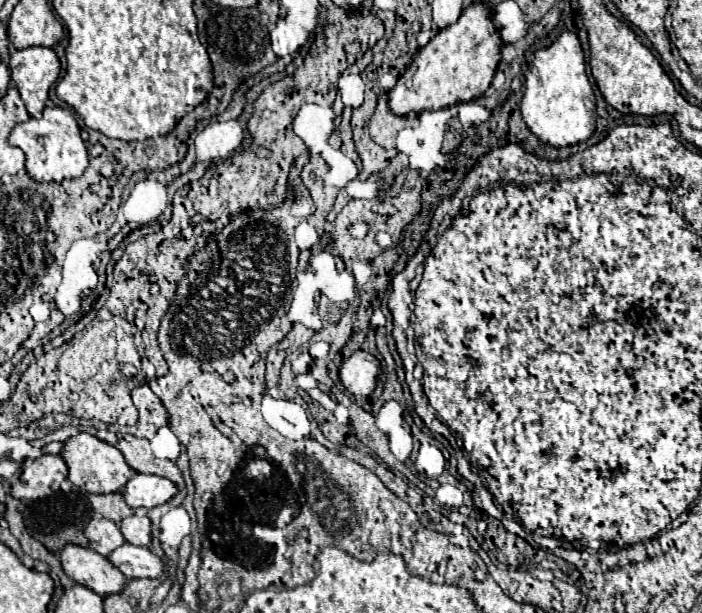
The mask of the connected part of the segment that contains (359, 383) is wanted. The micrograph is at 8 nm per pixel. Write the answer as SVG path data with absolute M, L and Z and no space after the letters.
M356 350L338 368L340 382L354 396L368 396L376 386L378 372L380 372L380 362L370 352L364 350Z

